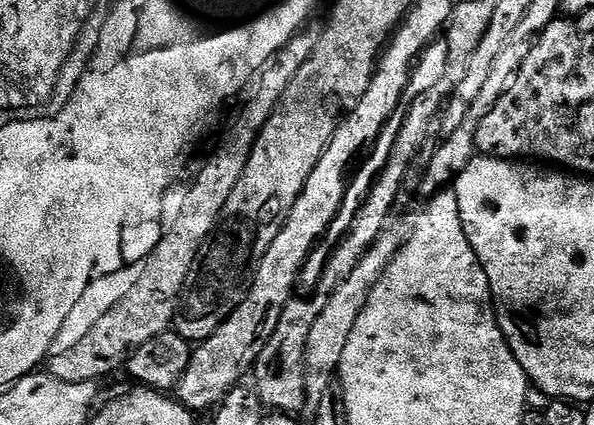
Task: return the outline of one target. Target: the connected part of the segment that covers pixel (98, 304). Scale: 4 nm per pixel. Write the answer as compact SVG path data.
M300 32L290 38L270 65L258 75L259 87L255 95L248 100L239 119L228 128L211 159L196 172L195 179L184 186L176 185L166 195L161 219L163 235L151 254L132 266L130 263L122 270L91 279L81 300L73 304L73 312L69 312L61 332L57 332L53 340L51 353L45 359L50 374L70 382L100 380L118 366L119 369L126 367L134 350L153 340L153 336L164 334L174 323L193 260L198 256L203 241L211 235L211 229L219 223L225 200L229 200L229 192L233 192L237 180L241 180L241 172L245 172L245 164L249 164L261 128L265 128L269 116L273 116L285 88L289 88L289 80L297 76L297 68L301 68L313 52L316 35L307 33Z

